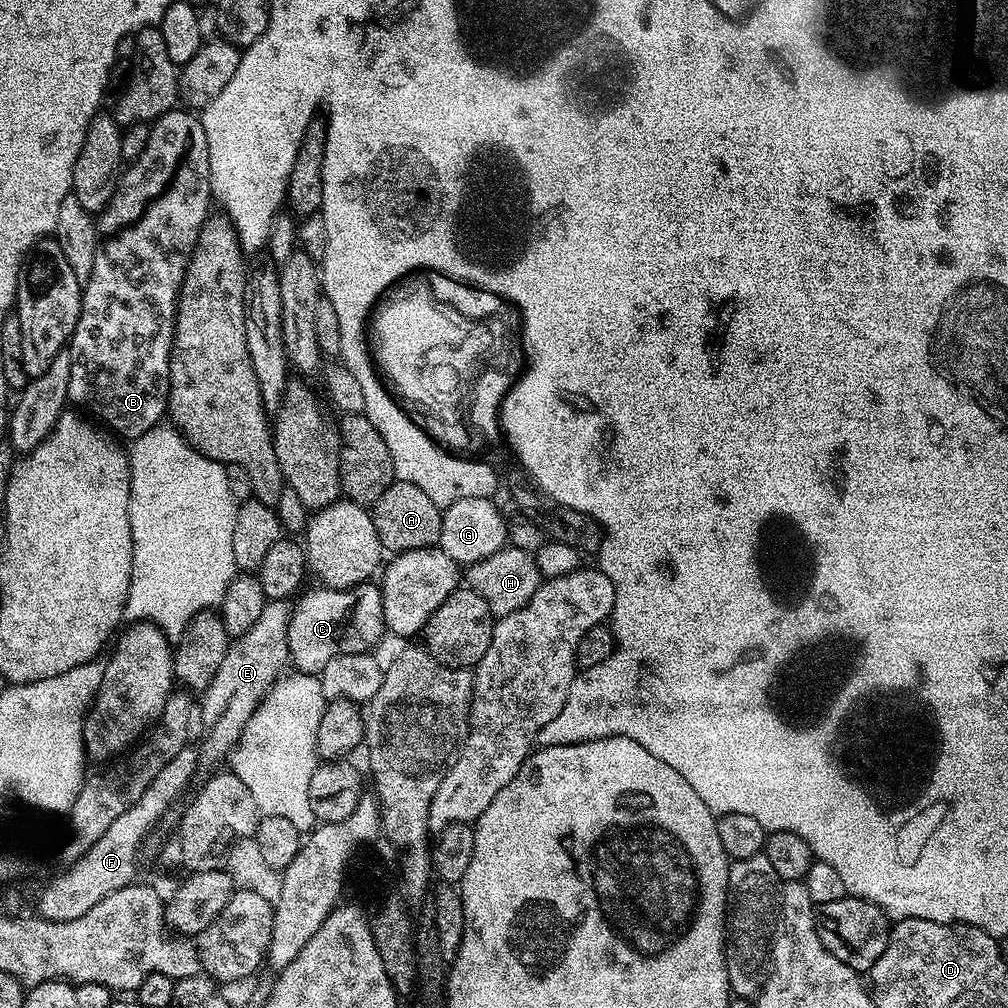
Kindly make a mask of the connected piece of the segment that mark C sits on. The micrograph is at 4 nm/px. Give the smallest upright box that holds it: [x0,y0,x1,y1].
[288,582,386,676]

